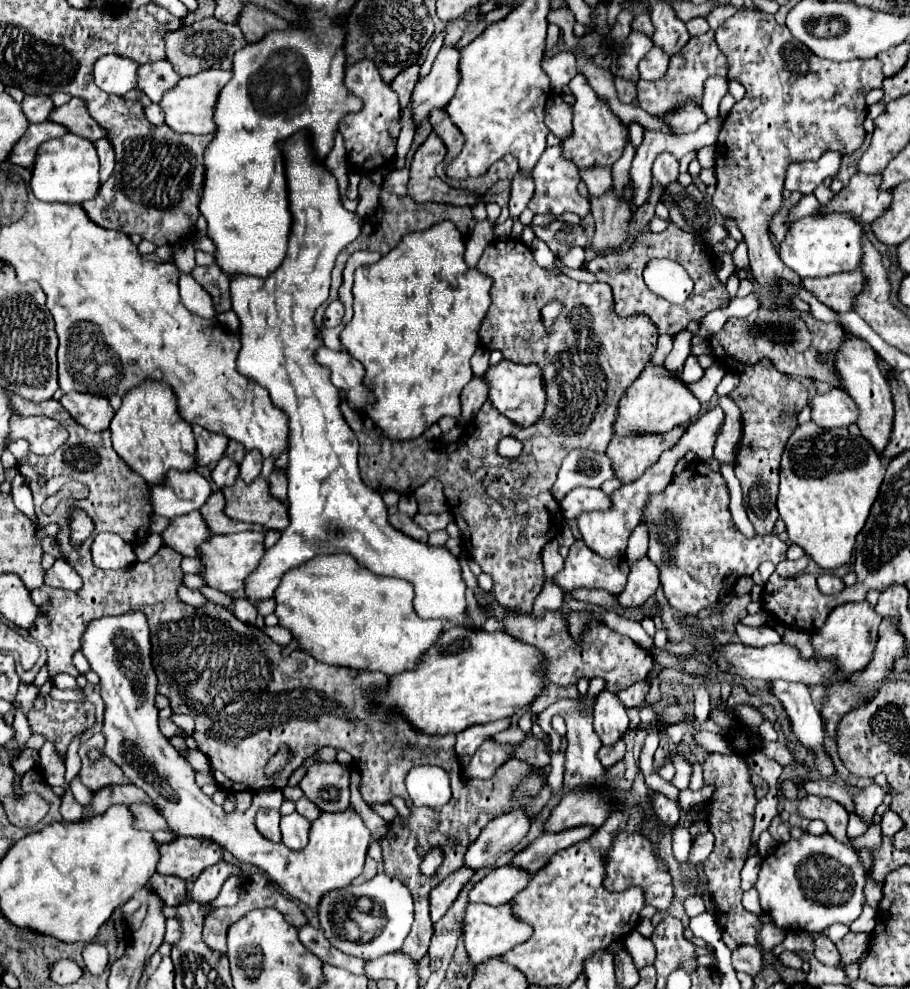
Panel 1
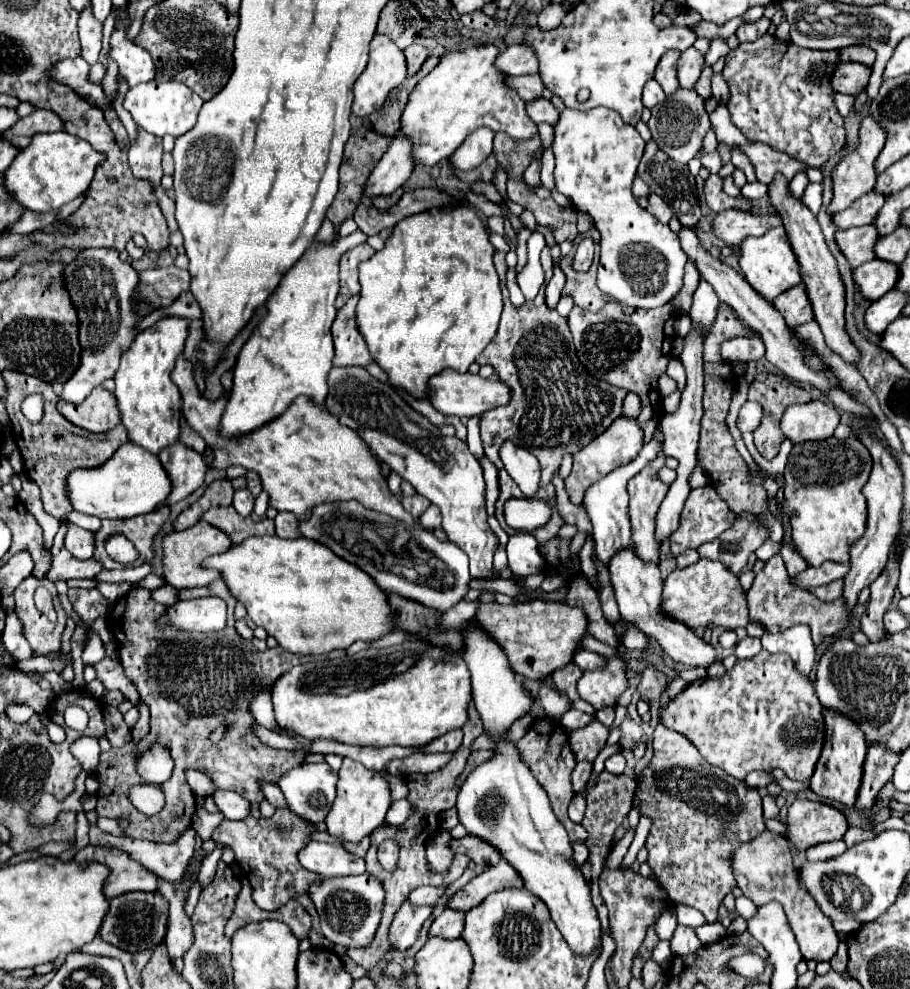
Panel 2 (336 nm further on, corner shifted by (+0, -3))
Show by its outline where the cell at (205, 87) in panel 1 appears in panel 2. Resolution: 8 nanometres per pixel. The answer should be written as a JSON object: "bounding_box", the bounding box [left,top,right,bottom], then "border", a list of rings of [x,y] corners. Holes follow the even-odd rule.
{"bounding_box":[122,81,204,137],"border":[[[152,81],[152,83],[142,83],[136,87],[130,87],[122,105],[132,115],[132,119],[136,121],[136,125],[140,129],[144,129],[156,137],[164,137],[164,135],[180,137],[196,125],[196,117],[198,117],[202,103],[204,103],[202,97],[196,95],[194,91],[190,91],[184,83]]]}

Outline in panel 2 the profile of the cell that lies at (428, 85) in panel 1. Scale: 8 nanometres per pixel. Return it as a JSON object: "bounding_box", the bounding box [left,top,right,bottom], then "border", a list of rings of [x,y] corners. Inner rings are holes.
{"bounding_box":[364,137,414,199],"border":[[[394,137],[384,157],[376,163],[372,169],[366,185],[364,195],[368,199],[374,197],[386,197],[392,195],[398,187],[404,185],[404,181],[412,175],[414,163],[410,155],[410,141],[406,137]]]}

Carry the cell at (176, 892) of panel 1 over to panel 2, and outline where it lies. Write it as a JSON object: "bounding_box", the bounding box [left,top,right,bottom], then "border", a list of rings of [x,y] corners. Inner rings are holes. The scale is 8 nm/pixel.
{"bounding_box":[100,891,168,953],"border":[[[132,891],[132,893],[118,895],[118,897],[110,899],[110,909],[108,909],[108,915],[104,917],[104,923],[100,927],[100,937],[106,943],[112,943],[118,949],[128,951],[128,953],[146,951],[146,949],[156,947],[164,941],[166,919],[168,919],[166,915],[168,915],[168,905],[160,893]]]}

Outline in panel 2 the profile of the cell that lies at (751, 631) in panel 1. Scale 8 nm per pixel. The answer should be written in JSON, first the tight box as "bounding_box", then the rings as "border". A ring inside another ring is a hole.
{"bounding_box":[734,637,762,659],"border":[[[746,637],[746,639],[742,639],[742,641],[736,645],[734,655],[736,655],[738,659],[752,659],[752,657],[756,657],[760,651],[762,651],[760,639],[756,639],[756,637]]]}

